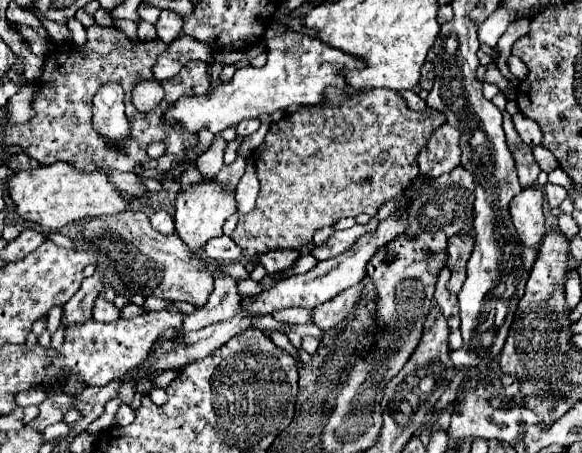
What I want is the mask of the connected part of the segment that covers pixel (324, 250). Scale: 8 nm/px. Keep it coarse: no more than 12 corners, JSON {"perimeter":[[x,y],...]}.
{"perimeter":[[397,199],[387,201],[367,225],[335,231],[323,245],[313,245],[317,261],[347,251],[361,235],[375,231],[389,217]]}

